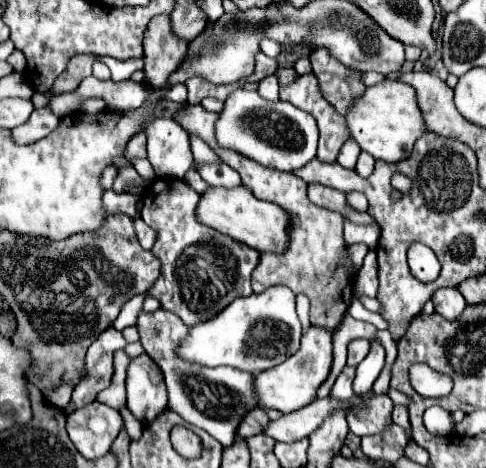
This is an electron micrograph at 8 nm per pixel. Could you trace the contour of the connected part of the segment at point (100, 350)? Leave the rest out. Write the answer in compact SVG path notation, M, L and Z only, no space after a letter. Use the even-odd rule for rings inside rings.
M108 328L104 330L88 348L86 360L84 360L84 376L76 384L76 390L72 394L72 402L76 408L82 408L96 400L96 394L104 390L112 380L112 358L114 350L124 350L126 340L122 332Z

